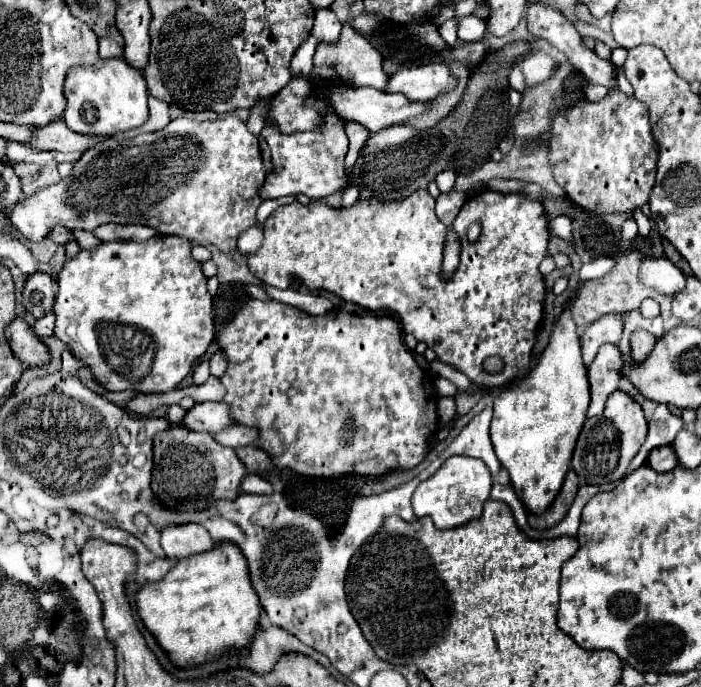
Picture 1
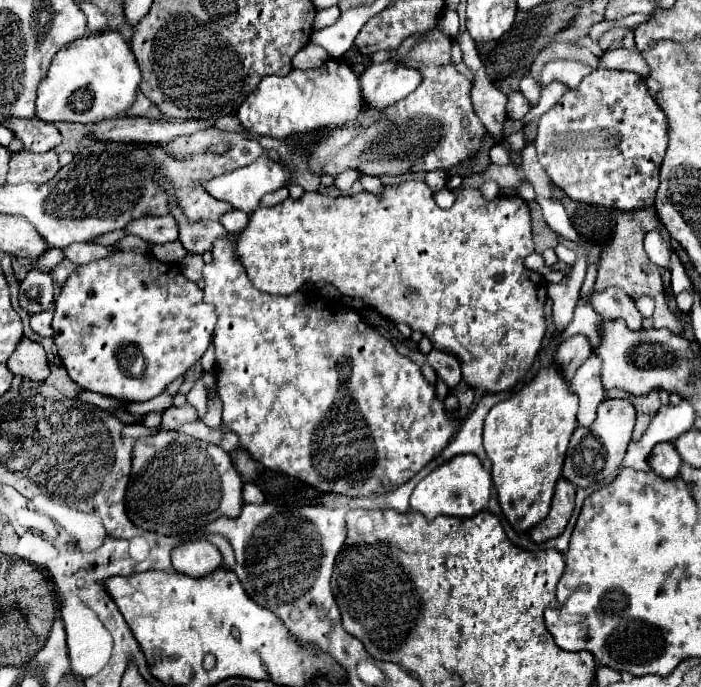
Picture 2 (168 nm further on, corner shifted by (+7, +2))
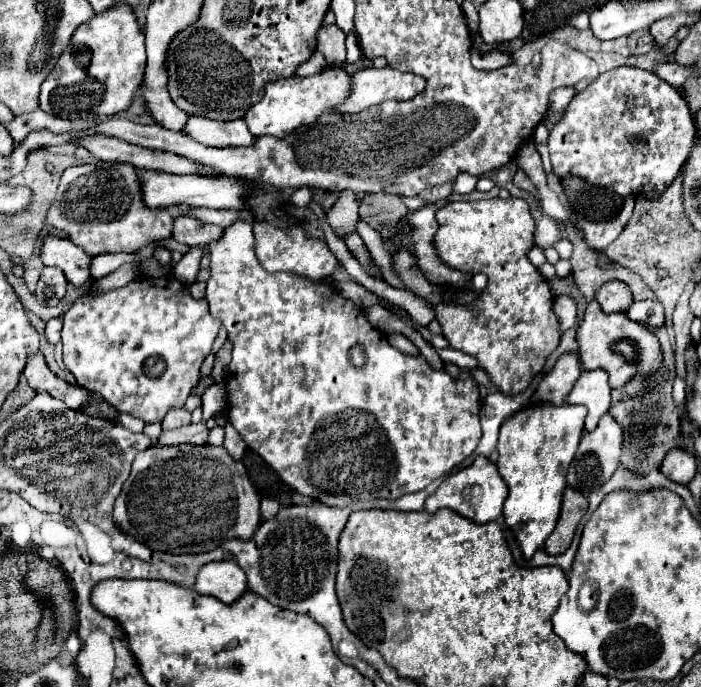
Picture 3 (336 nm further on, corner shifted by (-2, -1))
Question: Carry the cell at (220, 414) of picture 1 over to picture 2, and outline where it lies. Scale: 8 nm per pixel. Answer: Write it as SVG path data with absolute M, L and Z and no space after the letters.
M184 405L184 407L172 407L168 409L164 415L162 415L162 425L160 429L168 431L168 429L176 429L184 423L190 423L190 421L196 421L196 409L192 409L190 405Z

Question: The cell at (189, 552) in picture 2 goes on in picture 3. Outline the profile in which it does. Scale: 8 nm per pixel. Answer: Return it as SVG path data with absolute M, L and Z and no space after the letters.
M233 560L207 562L199 568L195 578L195 590L207 596L215 596L225 604L235 602L247 588L247 576Z

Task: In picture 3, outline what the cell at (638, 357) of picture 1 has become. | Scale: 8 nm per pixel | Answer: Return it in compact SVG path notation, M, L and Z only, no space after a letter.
M605 282L597 292L595 292L597 302L601 304L603 312L627 312L631 304L635 302L631 288L623 282Z

